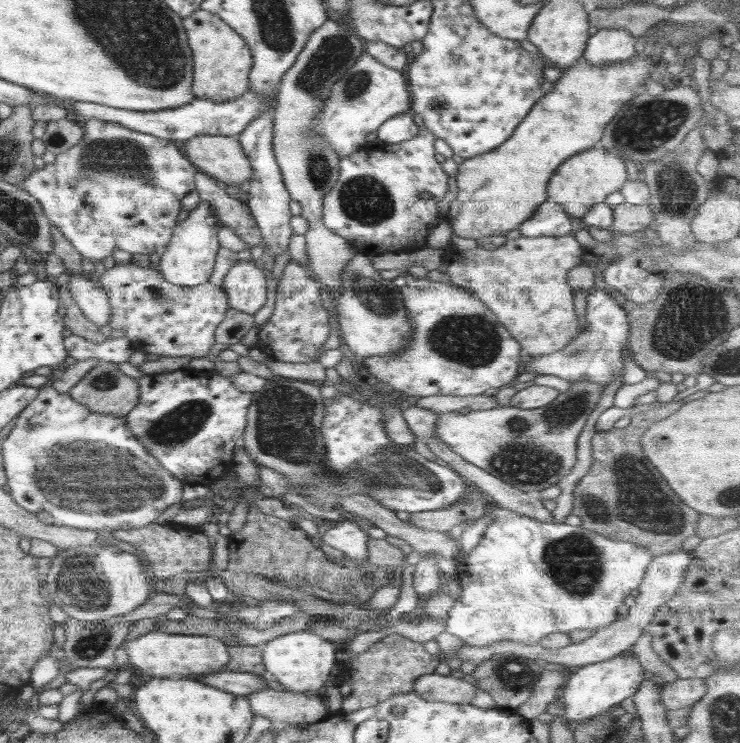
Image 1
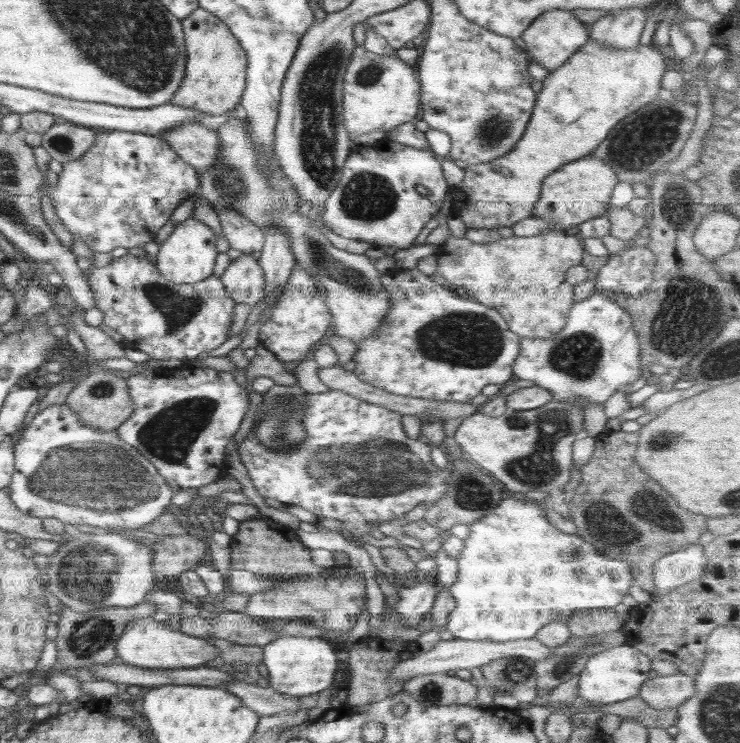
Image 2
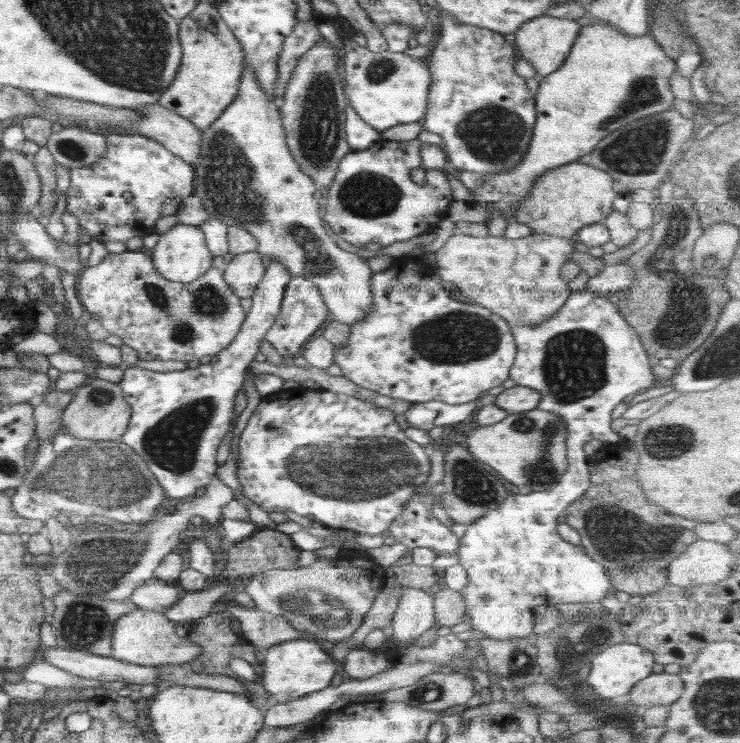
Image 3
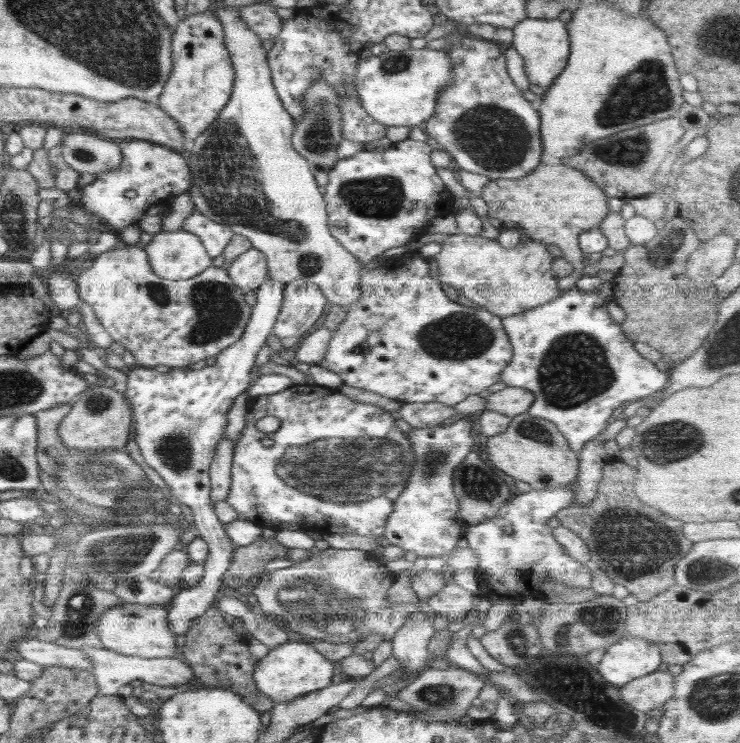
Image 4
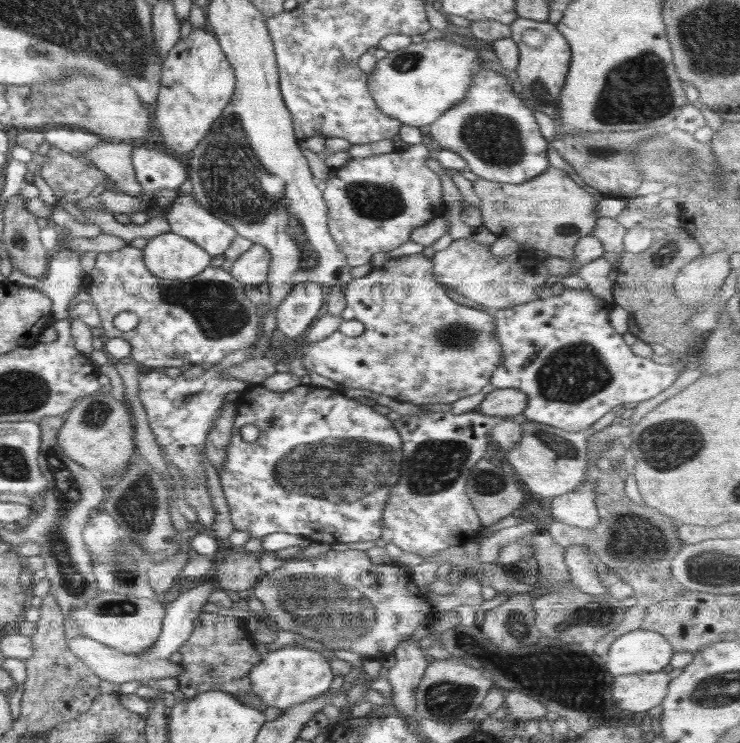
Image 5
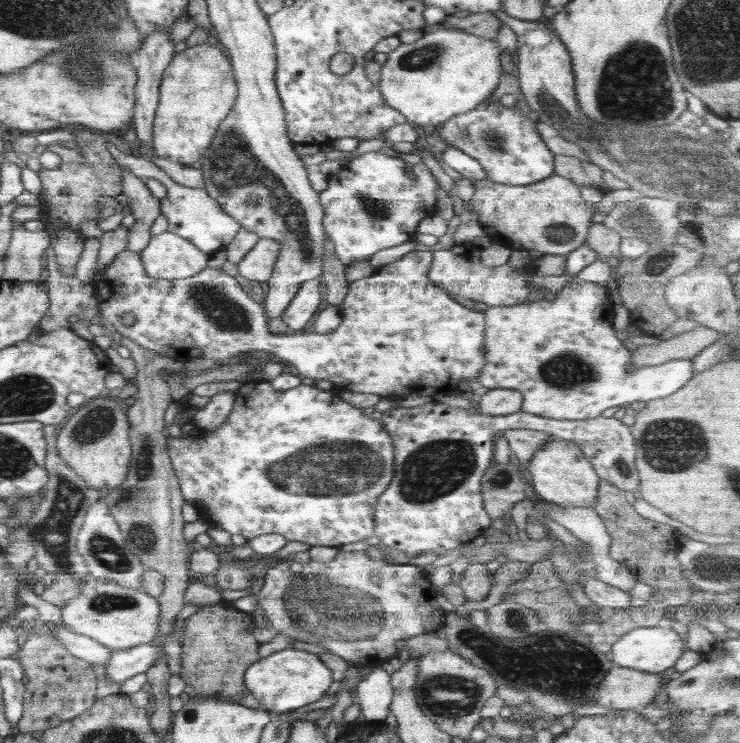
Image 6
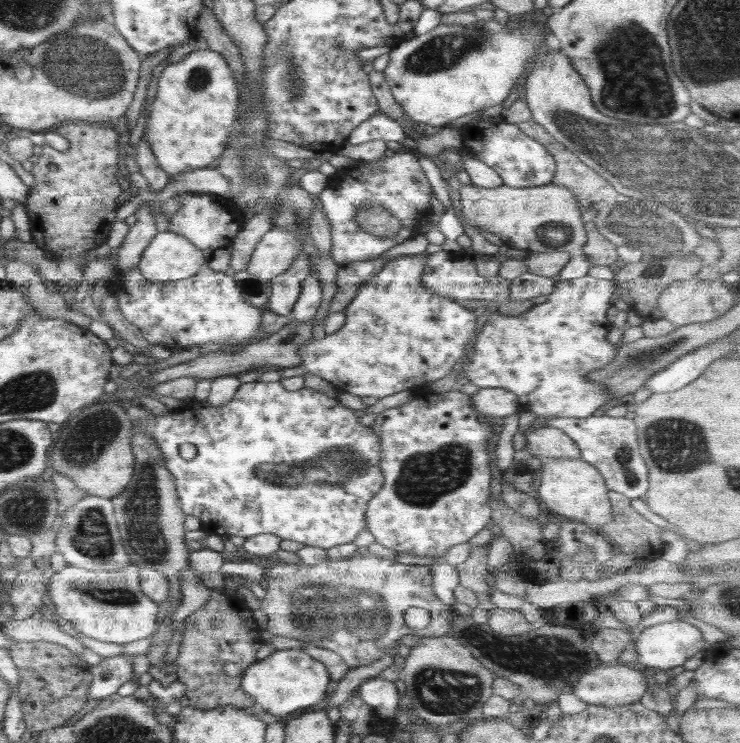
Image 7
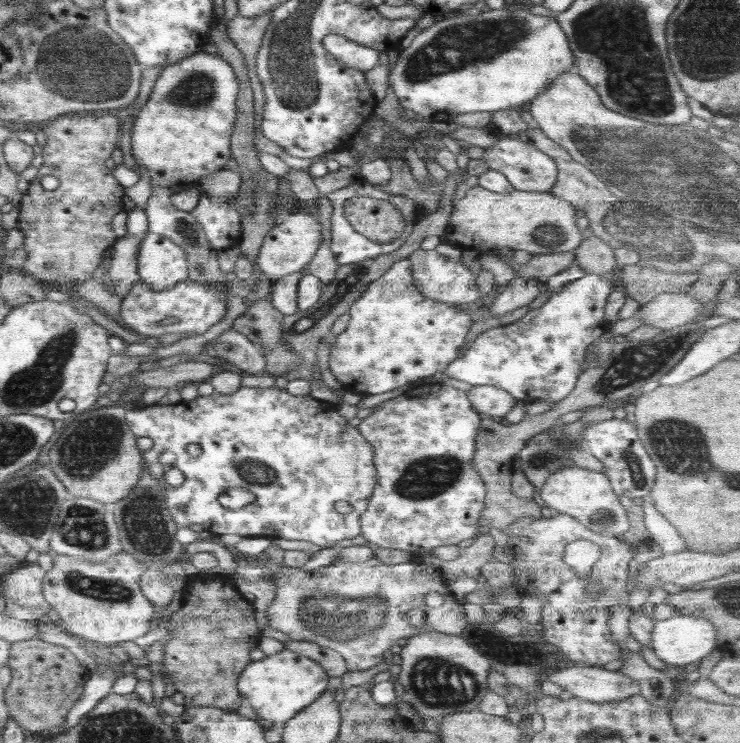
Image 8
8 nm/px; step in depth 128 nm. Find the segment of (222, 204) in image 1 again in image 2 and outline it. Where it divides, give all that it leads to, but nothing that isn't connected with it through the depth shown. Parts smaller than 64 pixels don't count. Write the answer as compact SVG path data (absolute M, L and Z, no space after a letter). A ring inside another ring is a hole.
M220 209L220 212L216 212L216 214L221 222L223 236L234 250L241 250L253 255L257 255L259 250L262 250L265 243L263 229L230 209Z

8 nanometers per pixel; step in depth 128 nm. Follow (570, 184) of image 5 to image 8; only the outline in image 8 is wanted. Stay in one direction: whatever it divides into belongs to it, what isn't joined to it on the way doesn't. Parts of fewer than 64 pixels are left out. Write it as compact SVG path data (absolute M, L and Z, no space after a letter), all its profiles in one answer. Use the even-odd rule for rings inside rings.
M474 184L466 192L461 192L453 204L448 226L444 232L445 242L463 249L496 250L510 248L513 251L524 250L531 255L554 254L568 252L580 246L581 231L576 226L576 209L570 203L554 196L552 192L526 192L515 190L505 194L499 194L486 190Z

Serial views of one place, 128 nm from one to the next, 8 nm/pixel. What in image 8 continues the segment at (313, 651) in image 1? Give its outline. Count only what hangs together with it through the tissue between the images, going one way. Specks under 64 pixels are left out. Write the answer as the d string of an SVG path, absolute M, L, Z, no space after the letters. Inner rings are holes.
M290 650L251 662L238 678L238 691L243 701L256 711L260 721L266 725L284 724L300 710L318 700L328 689L329 676L324 667L314 660Z

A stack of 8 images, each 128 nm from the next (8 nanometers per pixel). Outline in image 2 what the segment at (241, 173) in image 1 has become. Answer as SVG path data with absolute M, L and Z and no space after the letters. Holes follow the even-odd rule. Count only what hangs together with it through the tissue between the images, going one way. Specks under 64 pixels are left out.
M184 121L179 127L167 130L166 134L162 135L162 138L168 143L168 147L178 154L178 157L196 170L206 172L220 160L222 143L220 143L216 132L206 128L203 124Z

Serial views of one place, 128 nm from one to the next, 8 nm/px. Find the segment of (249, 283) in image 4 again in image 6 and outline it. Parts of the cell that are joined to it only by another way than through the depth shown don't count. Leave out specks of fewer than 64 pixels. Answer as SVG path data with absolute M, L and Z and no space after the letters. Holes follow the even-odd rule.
M259 238L252 250L239 262L238 276L256 282L268 282L272 277L280 249L279 242L271 238Z

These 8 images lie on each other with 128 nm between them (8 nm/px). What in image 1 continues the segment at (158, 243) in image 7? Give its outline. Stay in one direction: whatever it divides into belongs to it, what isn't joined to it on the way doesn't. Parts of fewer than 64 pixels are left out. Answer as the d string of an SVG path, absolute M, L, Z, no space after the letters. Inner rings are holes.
M199 202L198 207L186 220L179 222L173 230L166 250L160 255L159 274L171 284L177 286L200 286L208 283L212 275L219 245L217 236L218 220L210 212L210 204Z

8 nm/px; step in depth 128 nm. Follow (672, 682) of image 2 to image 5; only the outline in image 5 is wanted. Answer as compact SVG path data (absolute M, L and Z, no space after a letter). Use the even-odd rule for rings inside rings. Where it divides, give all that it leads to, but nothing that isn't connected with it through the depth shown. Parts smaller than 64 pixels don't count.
M663 671L651 673L636 673L617 676L614 678L612 688L612 701L618 708L631 715L646 715L646 712L655 706L660 705L668 692L668 686L671 682L671 677Z

